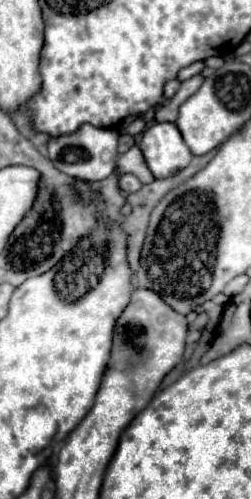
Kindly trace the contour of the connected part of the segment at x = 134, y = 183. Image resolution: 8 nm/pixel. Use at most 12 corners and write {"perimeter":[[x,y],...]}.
{"perimeter":[[134,174],[120,176],[120,188],[124,192],[136,192],[142,188]]}

